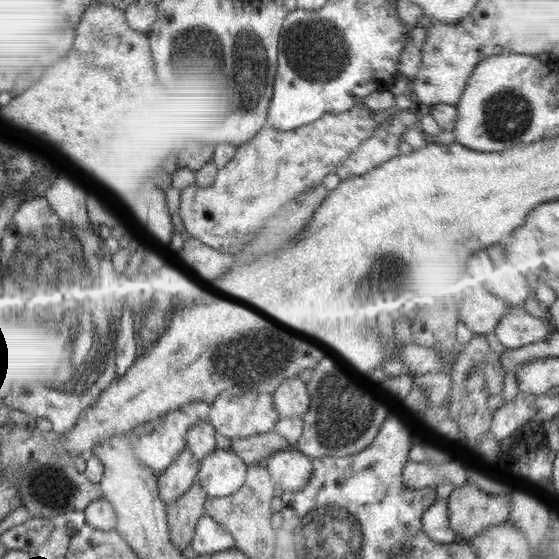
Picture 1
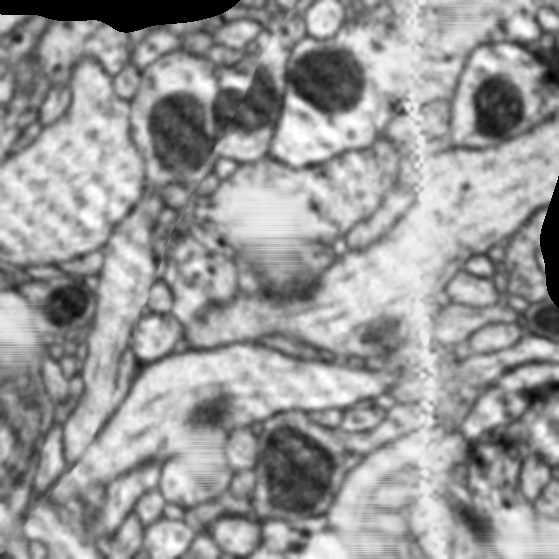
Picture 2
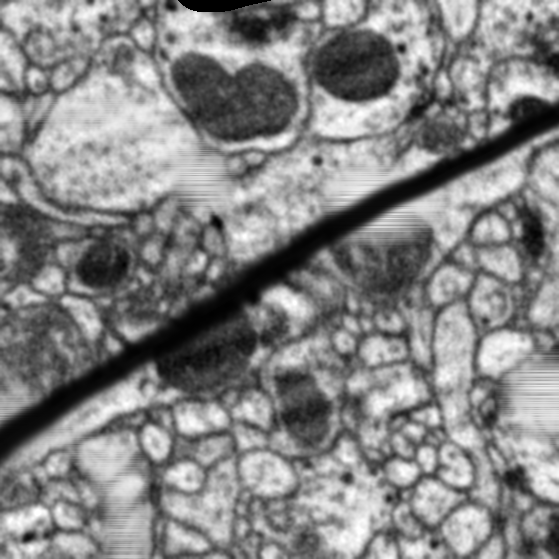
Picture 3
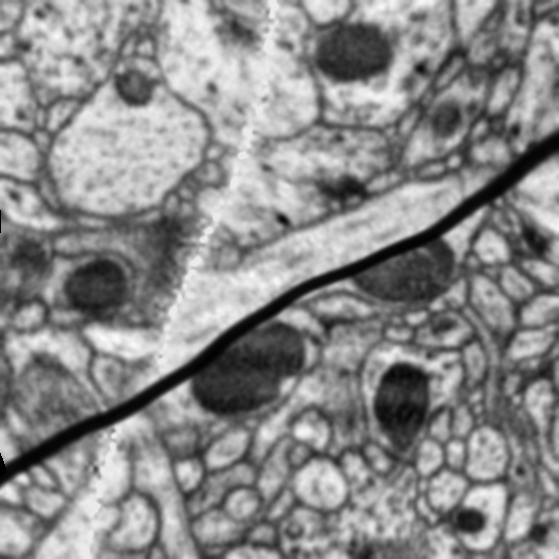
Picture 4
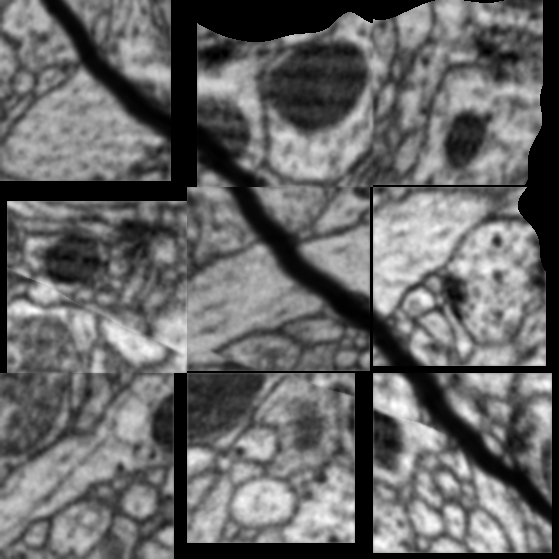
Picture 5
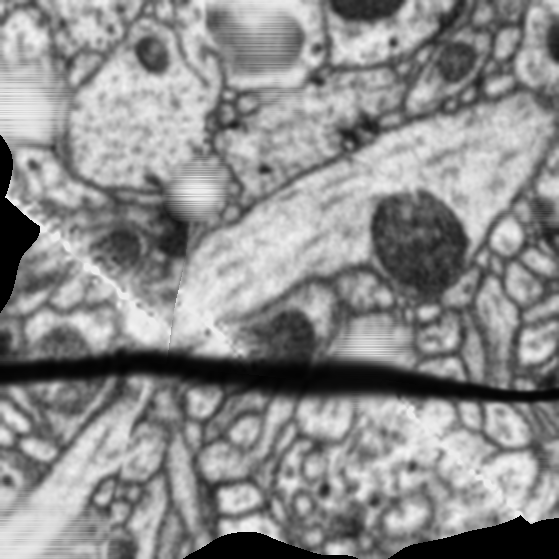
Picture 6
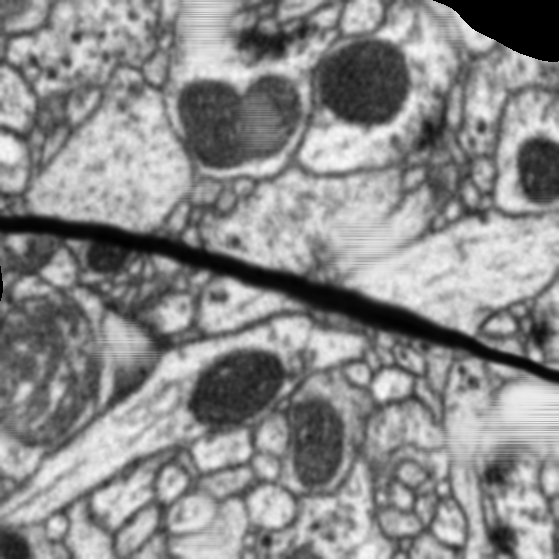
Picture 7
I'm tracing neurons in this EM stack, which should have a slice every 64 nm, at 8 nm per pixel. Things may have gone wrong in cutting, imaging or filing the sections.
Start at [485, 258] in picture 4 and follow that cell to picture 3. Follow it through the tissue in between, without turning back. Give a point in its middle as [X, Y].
[491, 229]

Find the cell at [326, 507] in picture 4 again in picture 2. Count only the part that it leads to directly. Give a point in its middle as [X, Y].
[238, 536]

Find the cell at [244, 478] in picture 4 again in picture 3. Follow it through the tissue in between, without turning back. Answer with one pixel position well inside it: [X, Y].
[210, 449]

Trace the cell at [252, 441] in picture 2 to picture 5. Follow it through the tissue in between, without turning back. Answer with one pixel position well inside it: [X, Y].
[257, 443]

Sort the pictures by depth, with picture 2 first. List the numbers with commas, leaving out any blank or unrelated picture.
2, 1, 7, 3, 5, 6, 4

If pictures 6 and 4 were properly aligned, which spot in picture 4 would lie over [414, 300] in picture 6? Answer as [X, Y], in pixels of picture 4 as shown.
[402, 310]

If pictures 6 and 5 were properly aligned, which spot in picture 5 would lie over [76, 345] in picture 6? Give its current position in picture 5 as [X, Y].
[58, 335]

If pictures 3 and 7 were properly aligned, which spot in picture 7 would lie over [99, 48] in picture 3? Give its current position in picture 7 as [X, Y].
[110, 85]

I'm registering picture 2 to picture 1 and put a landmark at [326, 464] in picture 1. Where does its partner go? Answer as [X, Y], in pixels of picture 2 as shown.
[282, 531]

